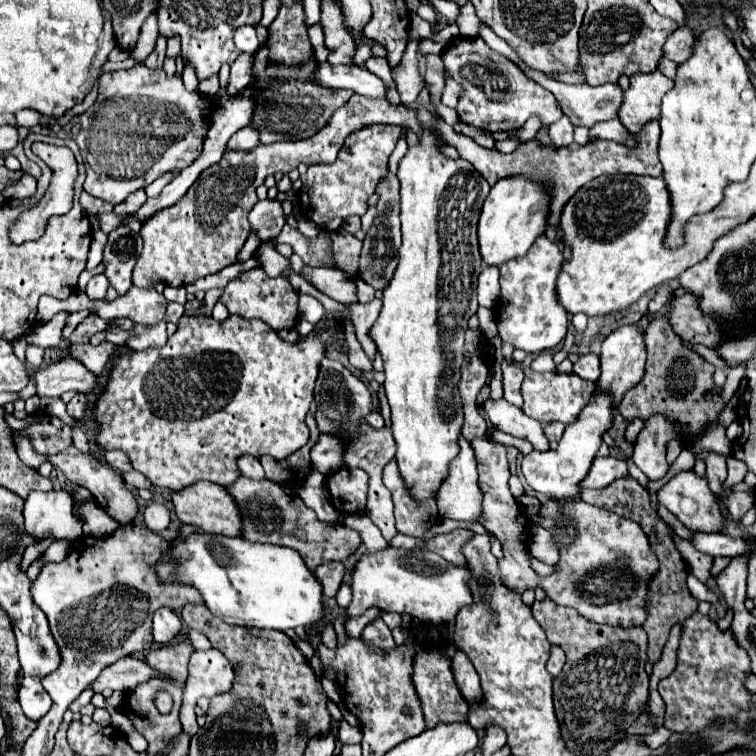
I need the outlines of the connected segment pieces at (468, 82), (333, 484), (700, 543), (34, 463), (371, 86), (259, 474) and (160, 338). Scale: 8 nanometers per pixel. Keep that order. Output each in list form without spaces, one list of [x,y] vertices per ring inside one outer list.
[[[455,37],[455,43],[447,45],[441,59],[445,73],[461,85],[457,113],[467,125],[479,127],[487,133],[509,133],[523,127],[523,123],[535,113],[541,117],[543,125],[551,125],[563,117],[563,111],[551,91],[529,79],[513,61],[489,49],[481,37]]]
[[[339,469],[329,479],[333,503],[343,513],[361,513],[367,505],[369,475],[361,469]]]
[[[695,533],[691,543],[695,545],[695,549],[711,557],[717,557],[717,555],[737,557],[747,551],[747,545],[741,539],[733,539],[725,533]]]
[[[21,439],[19,443],[16,444],[16,450],[19,458],[25,465],[37,470],[43,463],[45,463],[45,455],[38,454],[33,451],[29,439]]]
[[[319,63],[315,79],[323,83],[325,87],[343,87],[351,89],[359,95],[371,97],[371,99],[385,99],[387,97],[387,85],[369,69],[363,67],[345,67],[345,65],[329,65],[329,63]]]
[[[241,455],[237,459],[237,467],[241,471],[241,475],[245,477],[253,477],[253,479],[263,479],[265,473],[263,473],[263,467],[259,463],[257,457],[251,457],[251,455]]]
[[[157,323],[153,329],[143,331],[143,325],[133,325],[133,331],[137,333],[137,337],[129,339],[127,345],[135,351],[143,351],[143,349],[159,349],[167,343],[167,331],[165,331],[165,323]]]

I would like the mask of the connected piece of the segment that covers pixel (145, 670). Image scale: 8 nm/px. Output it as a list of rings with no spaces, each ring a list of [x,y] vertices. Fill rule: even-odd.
[[[123,657],[105,667],[101,675],[91,683],[91,687],[95,693],[101,693],[105,687],[115,691],[131,691],[137,683],[143,683],[151,675],[155,675],[155,671],[149,669],[141,659]]]

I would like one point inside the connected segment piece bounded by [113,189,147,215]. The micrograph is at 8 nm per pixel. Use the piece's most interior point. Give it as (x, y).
(133, 204)

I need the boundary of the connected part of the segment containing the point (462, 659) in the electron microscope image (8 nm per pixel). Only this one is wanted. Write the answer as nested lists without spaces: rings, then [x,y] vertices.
[[[455,647],[455,655],[451,657],[451,669],[453,669],[453,677],[457,681],[461,695],[465,697],[465,701],[471,705],[481,701],[479,675],[477,675],[475,667],[471,665],[471,661],[467,659],[467,655],[459,647]]]

